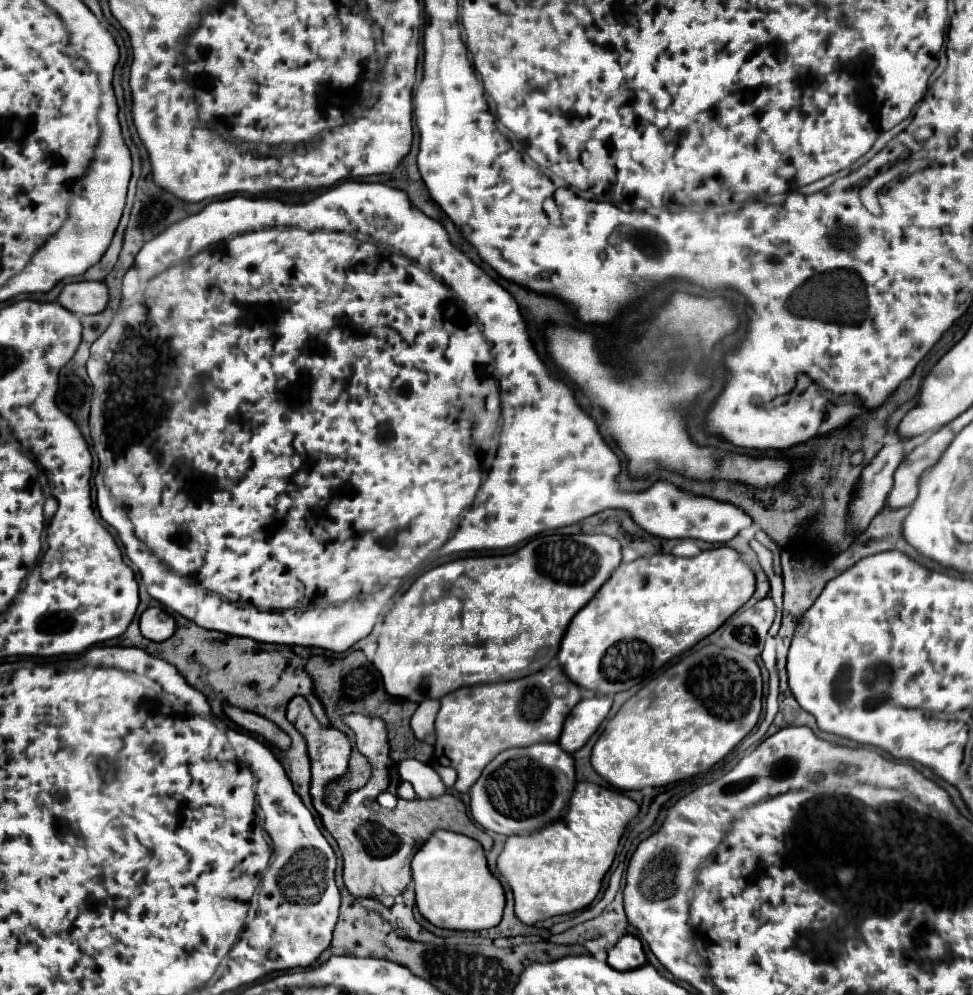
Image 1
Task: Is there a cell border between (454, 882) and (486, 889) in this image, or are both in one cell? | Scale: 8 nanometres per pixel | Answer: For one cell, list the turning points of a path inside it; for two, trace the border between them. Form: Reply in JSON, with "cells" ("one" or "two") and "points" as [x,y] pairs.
{"cells":"one","points":[[471,885]]}

